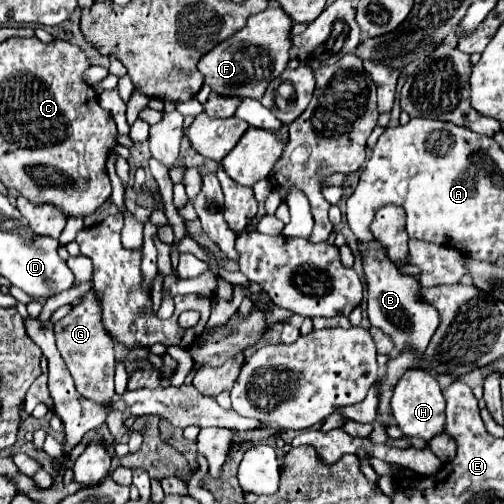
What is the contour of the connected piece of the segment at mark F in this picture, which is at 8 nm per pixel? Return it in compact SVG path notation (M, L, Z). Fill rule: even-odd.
M268 7L262 13L248 17L250 29L242 29L228 37L226 41L218 43L212 51L208 51L198 69L204 75L204 83L212 87L214 93L224 97L252 97L262 99L264 89L286 69L288 65L288 47L290 43L290 29L292 19L280 7Z

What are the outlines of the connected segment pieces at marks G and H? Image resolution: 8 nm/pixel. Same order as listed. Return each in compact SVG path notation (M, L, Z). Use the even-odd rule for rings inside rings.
M90 289L64 319L54 323L54 333L56 333L58 351L70 375L74 377L76 391L82 397L96 401L98 405L110 405L114 397L116 359L114 359L114 341L102 325L102 305L100 305L98 293Z
M422 369L406 371L394 387L392 415L394 415L396 425L402 429L402 433L406 437L420 437L424 441L430 441L432 437L444 433L444 423L446 423L444 395L442 395L442 389L440 389L436 377Z

